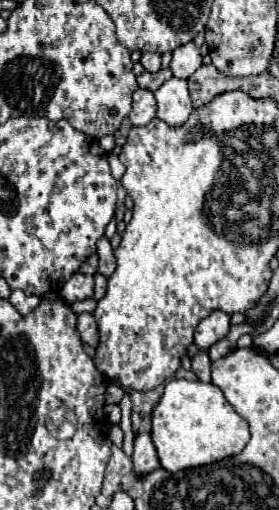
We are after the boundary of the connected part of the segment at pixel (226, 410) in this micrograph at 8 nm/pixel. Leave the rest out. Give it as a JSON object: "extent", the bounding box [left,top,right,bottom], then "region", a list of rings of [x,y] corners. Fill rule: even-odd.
{"extent":[150,379,250,473],"region":[[[174,379],[164,387],[164,395],[152,411],[150,435],[160,465],[170,473],[202,467],[236,455],[250,439],[246,419],[234,411],[234,407],[226,401],[224,393],[216,385],[188,379]]]}

